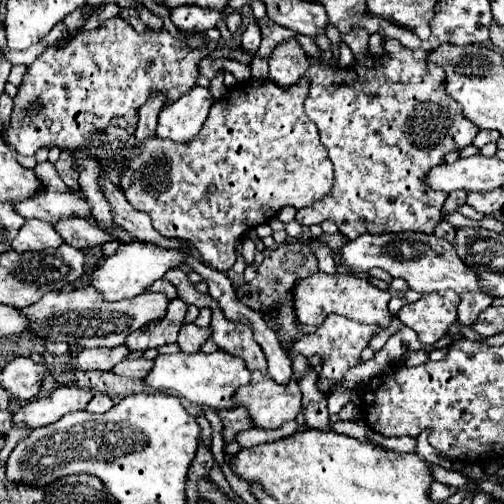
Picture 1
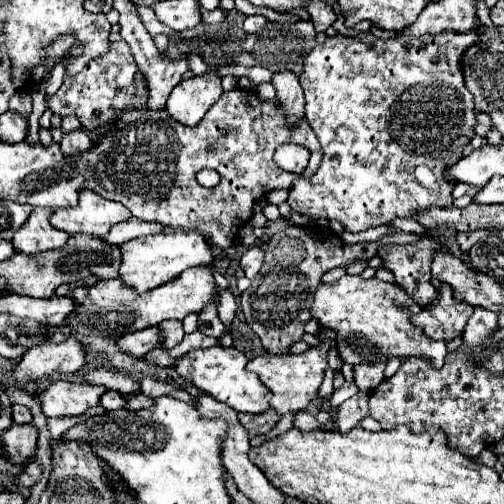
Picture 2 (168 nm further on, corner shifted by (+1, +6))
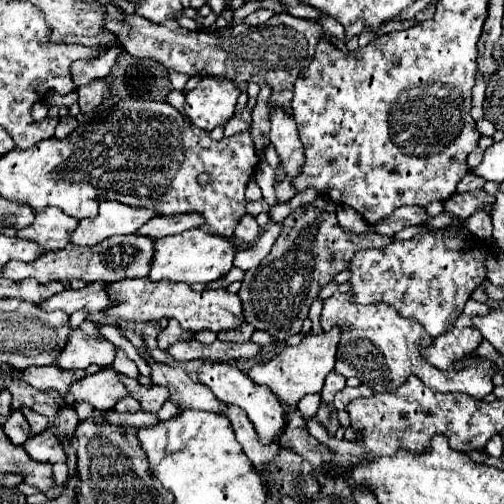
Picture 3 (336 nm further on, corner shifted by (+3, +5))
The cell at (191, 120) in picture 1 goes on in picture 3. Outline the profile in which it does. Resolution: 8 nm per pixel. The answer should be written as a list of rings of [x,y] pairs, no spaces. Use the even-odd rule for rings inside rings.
[[[202,77],[200,85],[186,93],[188,117],[196,127],[208,133],[216,127],[224,127],[236,113],[238,95],[240,89],[236,83],[220,77]]]

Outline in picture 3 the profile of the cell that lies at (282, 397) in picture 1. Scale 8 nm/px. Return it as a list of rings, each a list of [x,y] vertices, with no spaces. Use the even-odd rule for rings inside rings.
[[[332,329],[330,333],[322,335],[306,335],[296,347],[286,347],[276,359],[268,363],[256,363],[250,371],[248,377],[258,383],[270,387],[282,405],[294,407],[304,395],[308,393],[320,393],[326,375],[334,369],[336,361],[336,345],[340,341],[340,329]]]

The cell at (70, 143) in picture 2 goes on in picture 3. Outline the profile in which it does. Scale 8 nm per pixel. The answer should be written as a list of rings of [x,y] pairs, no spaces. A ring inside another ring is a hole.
[[[64,115],[64,117],[60,117],[60,121],[58,121],[58,127],[56,127],[56,139],[64,139],[64,137],[68,137],[74,129],[76,129],[76,119],[72,117],[72,115]]]

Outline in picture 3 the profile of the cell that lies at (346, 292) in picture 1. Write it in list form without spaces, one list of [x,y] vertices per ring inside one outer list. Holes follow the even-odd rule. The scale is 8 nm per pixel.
[[[334,293],[324,301],[320,324],[325,332],[329,332],[335,326],[342,329],[334,371],[342,377],[358,377],[360,383],[368,385],[374,393],[396,391],[396,387],[400,387],[410,375],[420,377],[424,385],[428,385],[434,391],[440,391],[440,393],[460,391],[474,399],[484,399],[494,389],[492,377],[496,369],[492,367],[492,363],[484,359],[474,359],[474,361],[470,359],[464,371],[462,369],[440,371],[432,367],[420,353],[420,347],[432,345],[432,337],[424,333],[420,323],[416,323],[414,319],[404,319],[390,305],[384,305],[384,303],[356,305],[348,293]]]

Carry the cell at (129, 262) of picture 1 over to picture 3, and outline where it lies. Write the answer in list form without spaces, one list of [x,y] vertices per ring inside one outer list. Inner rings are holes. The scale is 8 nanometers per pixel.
[[[188,229],[178,235],[162,237],[154,243],[154,261],[150,269],[150,281],[176,281],[176,283],[210,283],[224,277],[232,269],[236,243],[220,235],[206,233],[202,229]]]

